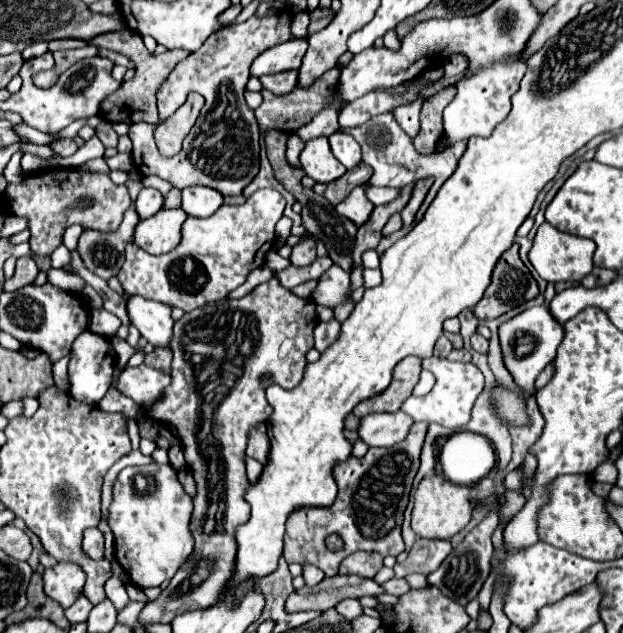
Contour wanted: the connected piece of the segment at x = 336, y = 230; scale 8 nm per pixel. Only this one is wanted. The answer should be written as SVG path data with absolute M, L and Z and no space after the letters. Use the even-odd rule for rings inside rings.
M268 130L266 132L266 152L268 152L268 160L272 162L272 168L274 168L274 172L276 172L276 180L302 204L302 212L300 212L300 216L302 216L302 224L304 224L304 228L310 232L310 234L314 234L318 240L322 240L324 244L326 244L326 250L328 250L328 256L332 258L332 262L334 264L338 264L340 268L344 268L346 272L350 272L352 270L352 266L354 266L354 262L352 262L352 252L354 252L354 244L356 244L356 226L352 224L352 220L348 220L348 218L344 218L344 216L340 216L336 210L334 210L334 206L324 198L324 196L318 196L314 190L308 190L308 188L304 188L302 186L302 182L300 182L300 168L296 170L296 168L290 168L288 164L286 164L286 156L284 156L284 152L286 152L286 142L288 142L288 134L284 134L284 132L278 132L278 130Z

